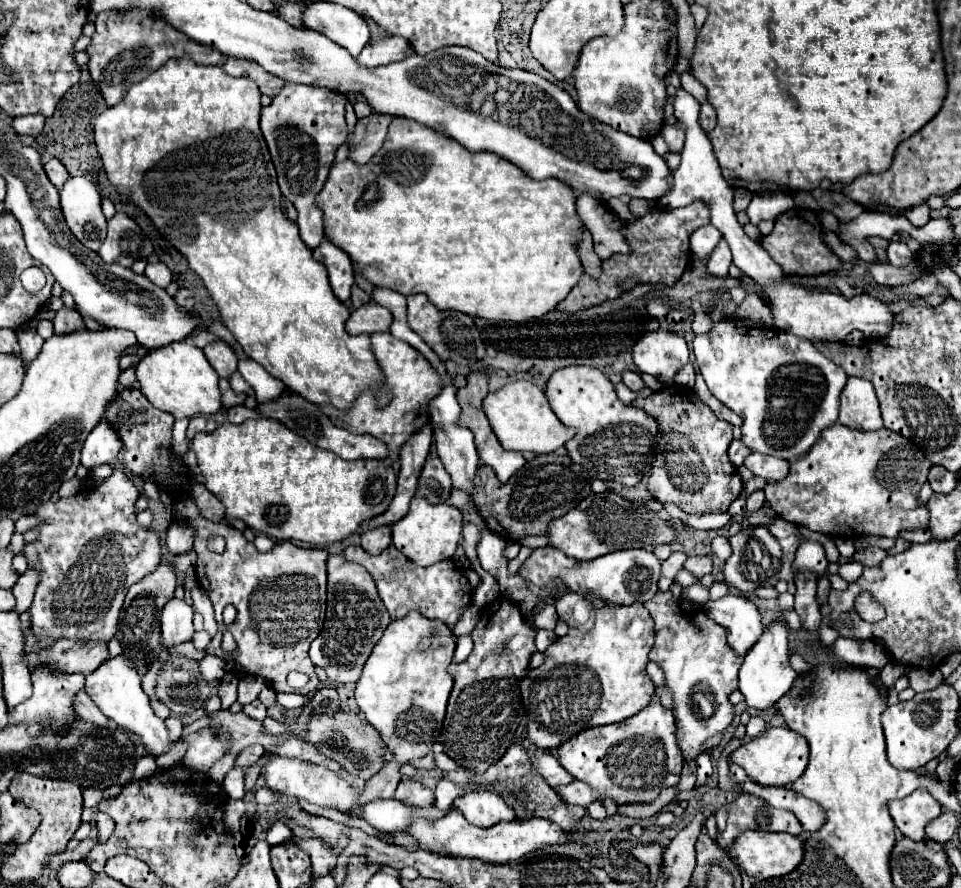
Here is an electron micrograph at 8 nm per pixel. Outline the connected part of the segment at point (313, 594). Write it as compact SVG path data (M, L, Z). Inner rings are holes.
M180 500L174 508L178 522L188 522L194 526L198 584L208 592L216 612L218 634L208 644L206 654L224 658L220 648L220 640L224 634L222 610L226 604L234 604L238 610L238 618L234 624L226 626L226 630L236 638L238 652L226 656L224 662L238 664L246 674L262 676L274 688L274 692L296 692L302 696L314 692L318 688L318 676L314 664L308 658L308 648L324 626L328 552L320 548L300 548L291 541L282 541L274 546L274 550L260 554L236 528L224 522L214 524L198 516L198 508L194 508L190 500ZM212 536L222 536L226 540L226 550L222 554L208 550L208 538ZM292 670L306 672L310 676L310 682L300 690L292 690L286 684L286 676Z

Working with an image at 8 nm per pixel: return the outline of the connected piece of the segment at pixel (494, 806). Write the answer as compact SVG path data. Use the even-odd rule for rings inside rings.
M468 792L456 798L454 806L474 826L488 828L502 820L514 820L510 806L500 796L494 796L494 792Z

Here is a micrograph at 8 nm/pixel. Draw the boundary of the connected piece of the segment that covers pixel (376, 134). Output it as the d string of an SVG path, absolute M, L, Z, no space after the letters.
M372 112L366 118L360 118L354 128L354 136L350 140L350 144L352 144L350 158L358 164L366 164L382 148L386 130L392 120L394 120L394 116L378 114L378 112Z

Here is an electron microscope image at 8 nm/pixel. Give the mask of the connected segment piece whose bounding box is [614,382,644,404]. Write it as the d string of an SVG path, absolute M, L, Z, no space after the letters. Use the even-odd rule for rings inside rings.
M616 382L616 384L614 384L614 390L616 390L616 394L618 394L618 400L624 402L624 404L630 404L636 396L644 396L644 394L636 394L636 392L628 390L622 382Z

